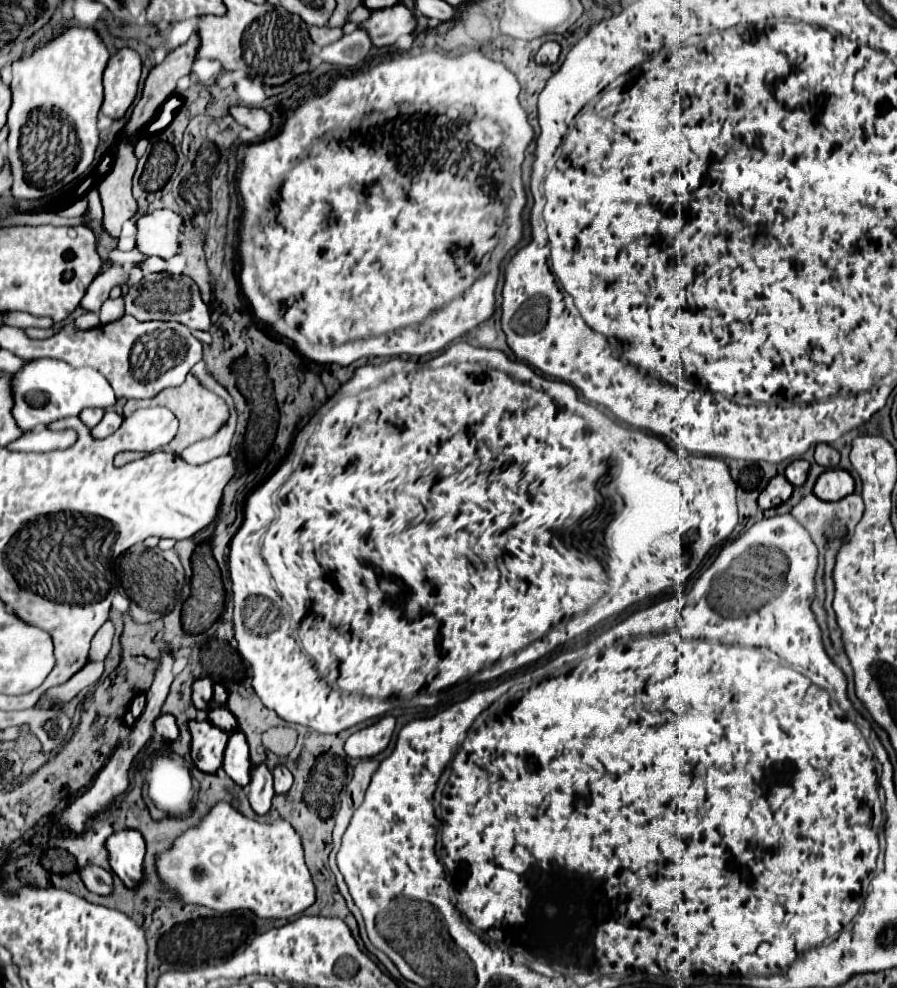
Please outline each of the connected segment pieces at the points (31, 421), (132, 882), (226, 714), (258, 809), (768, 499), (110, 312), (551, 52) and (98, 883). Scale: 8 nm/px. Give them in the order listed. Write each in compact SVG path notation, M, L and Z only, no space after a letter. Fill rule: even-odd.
M37 359L25 365L19 373L15 373L13 391L17 397L13 413L23 431L31 431L37 425L47 427L57 419L79 415L85 407L107 409L115 405L115 393L109 381L99 371L91 367L75 369L59 359Z
M119 831L113 833L107 843L109 851L109 863L113 873L129 887L135 889L135 885L145 877L143 875L143 859L145 859L145 841L139 831Z
M215 707L215 709L211 709L211 711L209 711L209 721L211 721L213 725L217 725L219 729L227 731L227 733L233 733L233 731L239 729L235 717L233 717L231 711L227 711L225 707Z
M259 765L251 773L251 783L249 783L251 795L249 803L257 815L267 815L271 809L271 801L275 797L273 789L273 775L265 765Z
M777 475L769 481L769 485L763 489L763 493L759 495L759 507L761 509L771 509L777 507L781 503L785 503L793 493L793 485L787 481L787 477Z
M125 293L121 297L117 297L117 299L107 299L103 303L99 313L101 325L111 323L111 321L119 321L125 315L123 313L123 297L125 297Z
M547 41L547 43L543 43L541 49L537 51L535 61L537 61L539 65L553 65L553 63L559 59L559 53L561 53L559 43L555 43L555 41Z
M81 867L79 869L79 875L85 883L85 887L91 891L91 893L97 893L97 895L111 895L111 889L113 889L113 875L101 867Z

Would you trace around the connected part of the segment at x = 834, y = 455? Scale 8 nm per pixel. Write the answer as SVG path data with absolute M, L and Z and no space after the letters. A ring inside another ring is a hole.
M817 445L815 449L815 461L827 469L835 469L839 463L839 451L831 445Z

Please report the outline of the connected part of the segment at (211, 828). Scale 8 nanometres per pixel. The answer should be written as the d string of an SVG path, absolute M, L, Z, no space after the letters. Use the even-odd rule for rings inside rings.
M225 801L217 803L209 815L203 817L197 829L185 831L173 843L173 849L157 859L157 869L165 887L177 891L185 903L199 903L215 911L249 909L259 917L289 919L315 903L315 887L303 861L301 839L293 827L279 815L269 817L267 823L247 819Z

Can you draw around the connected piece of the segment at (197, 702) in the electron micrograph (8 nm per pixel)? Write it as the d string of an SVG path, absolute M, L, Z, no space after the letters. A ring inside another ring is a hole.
M203 677L203 679L195 681L195 685L193 685L193 705L197 707L197 711L209 711L211 699L213 699L211 679Z

